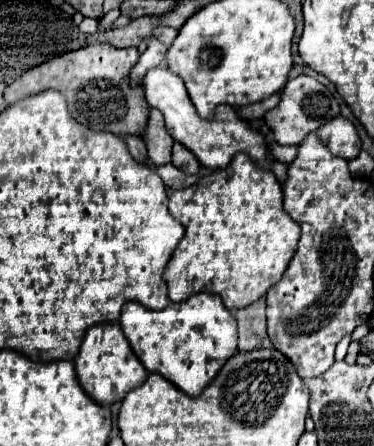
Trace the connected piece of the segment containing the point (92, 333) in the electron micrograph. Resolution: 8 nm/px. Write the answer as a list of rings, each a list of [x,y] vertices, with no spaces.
[[[117,322],[91,326],[85,332],[81,348],[73,362],[75,362],[75,372],[77,372],[81,386],[99,404],[111,404],[115,400],[121,400],[129,390],[139,386],[147,376],[145,366],[137,360],[135,352],[131,350],[131,346]]]

